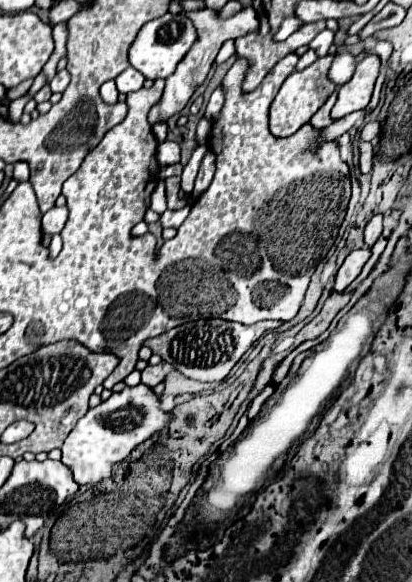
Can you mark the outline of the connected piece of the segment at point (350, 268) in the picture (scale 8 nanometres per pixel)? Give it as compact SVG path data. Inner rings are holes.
M367 247L357 249L357 251L351 251L351 253L347 255L345 263L341 265L341 269L339 269L337 277L335 277L335 291L337 291L337 293L343 293L343 291L347 289L347 285L361 273L361 269L363 269L363 265L367 263L369 255L371 255L371 251L369 251Z

